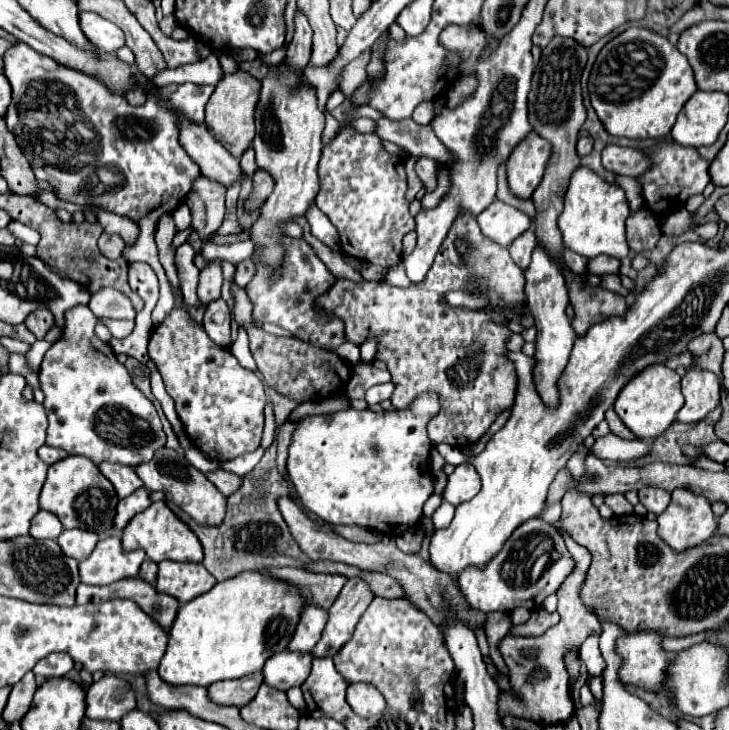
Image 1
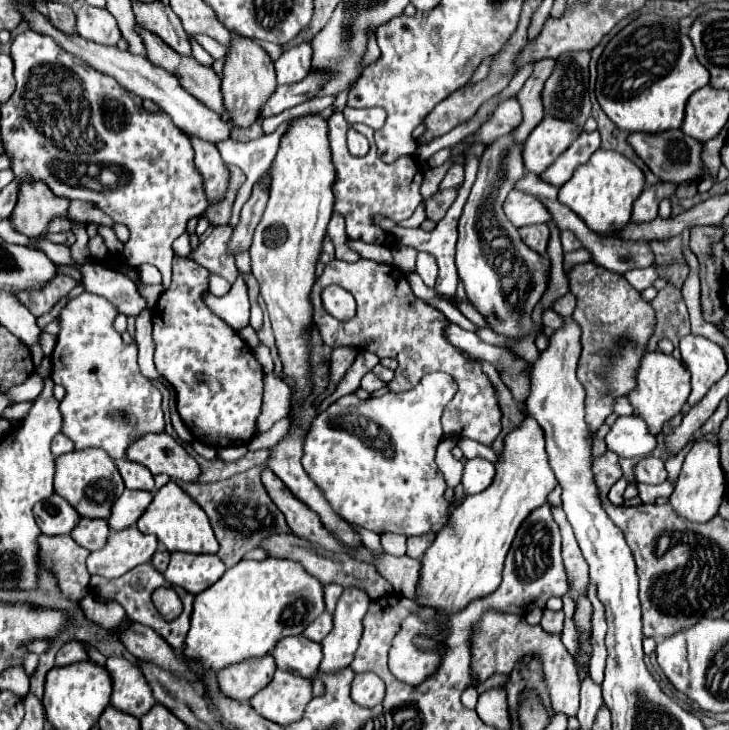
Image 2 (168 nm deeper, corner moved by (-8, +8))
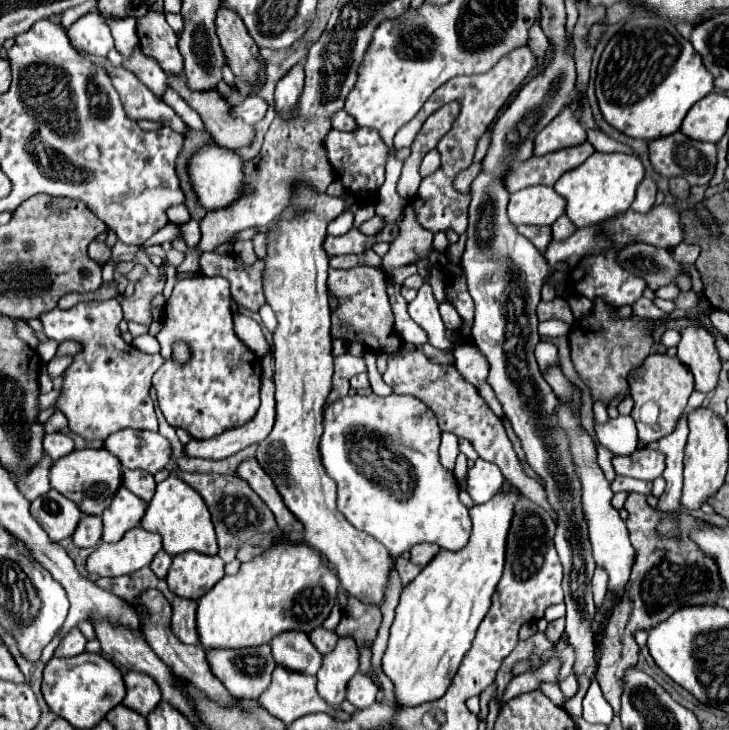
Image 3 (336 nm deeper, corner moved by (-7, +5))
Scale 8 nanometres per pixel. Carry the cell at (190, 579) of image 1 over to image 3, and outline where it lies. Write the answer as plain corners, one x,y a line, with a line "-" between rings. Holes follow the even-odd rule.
184,552
174,556
166,582
174,594
198,600
222,576
224,576
224,562
220,560
220,556

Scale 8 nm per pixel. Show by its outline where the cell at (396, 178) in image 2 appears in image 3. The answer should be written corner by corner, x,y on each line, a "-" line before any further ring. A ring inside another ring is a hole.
358,128
354,132
330,130
326,136
326,150
328,150
328,160
334,168
334,174
342,182
342,186
354,196
360,196
364,192
370,202
376,202
374,196
378,196
378,186
382,186
384,182
388,156
388,148
380,140
378,132
372,128

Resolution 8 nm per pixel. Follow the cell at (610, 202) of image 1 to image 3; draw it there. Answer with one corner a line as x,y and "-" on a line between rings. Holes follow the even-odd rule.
594,152
580,168
566,172
554,190
566,200
566,216
576,228
586,228
602,220
616,218
628,212
638,184
644,180
644,166
634,154
624,152

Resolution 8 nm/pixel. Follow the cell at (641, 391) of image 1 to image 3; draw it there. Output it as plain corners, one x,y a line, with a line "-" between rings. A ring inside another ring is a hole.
650,354
640,368
632,370
632,376
630,376
630,396
636,402
634,410
632,410
632,418
636,420
640,440
644,444
650,444
650,442
660,440
662,436
670,434
672,428
676,426
676,420
682,416
684,406
686,406
686,402
688,402
692,392
694,392
692,372
688,372
688,366
684,366
678,358
670,358
668,354
-
646,402
654,402
660,408
660,416
658,416
658,422
656,422
656,428
650,428
650,426
640,422
640,408

